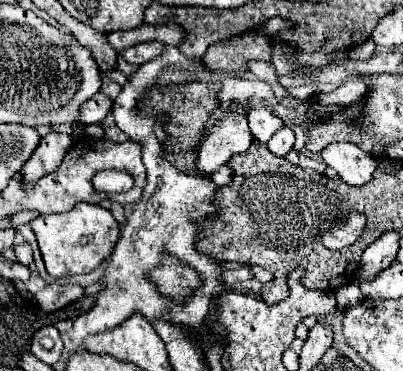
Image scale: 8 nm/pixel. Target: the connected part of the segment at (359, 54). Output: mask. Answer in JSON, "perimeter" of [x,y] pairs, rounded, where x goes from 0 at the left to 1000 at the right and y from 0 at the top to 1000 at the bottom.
{"perimeter":[[[908,108],[903,119],[893,119],[864,140],[864,162],[913,162],[928,151],[928,129],[933,129],[933,119],[923,108]]]}

